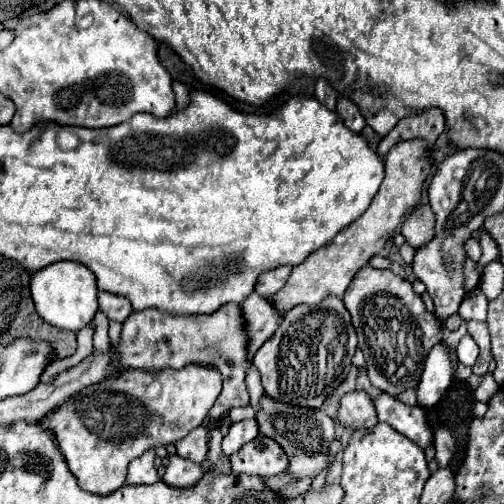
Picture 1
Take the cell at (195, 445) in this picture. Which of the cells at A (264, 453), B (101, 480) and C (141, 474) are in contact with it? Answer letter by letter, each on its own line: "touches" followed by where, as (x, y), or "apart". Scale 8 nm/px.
A: apart
B: touches (190, 432)
C: apart

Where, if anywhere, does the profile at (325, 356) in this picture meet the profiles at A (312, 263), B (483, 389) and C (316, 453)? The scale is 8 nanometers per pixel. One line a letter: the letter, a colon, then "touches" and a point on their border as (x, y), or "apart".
A: touches (313, 304)
B: apart
C: touches (290, 402)

